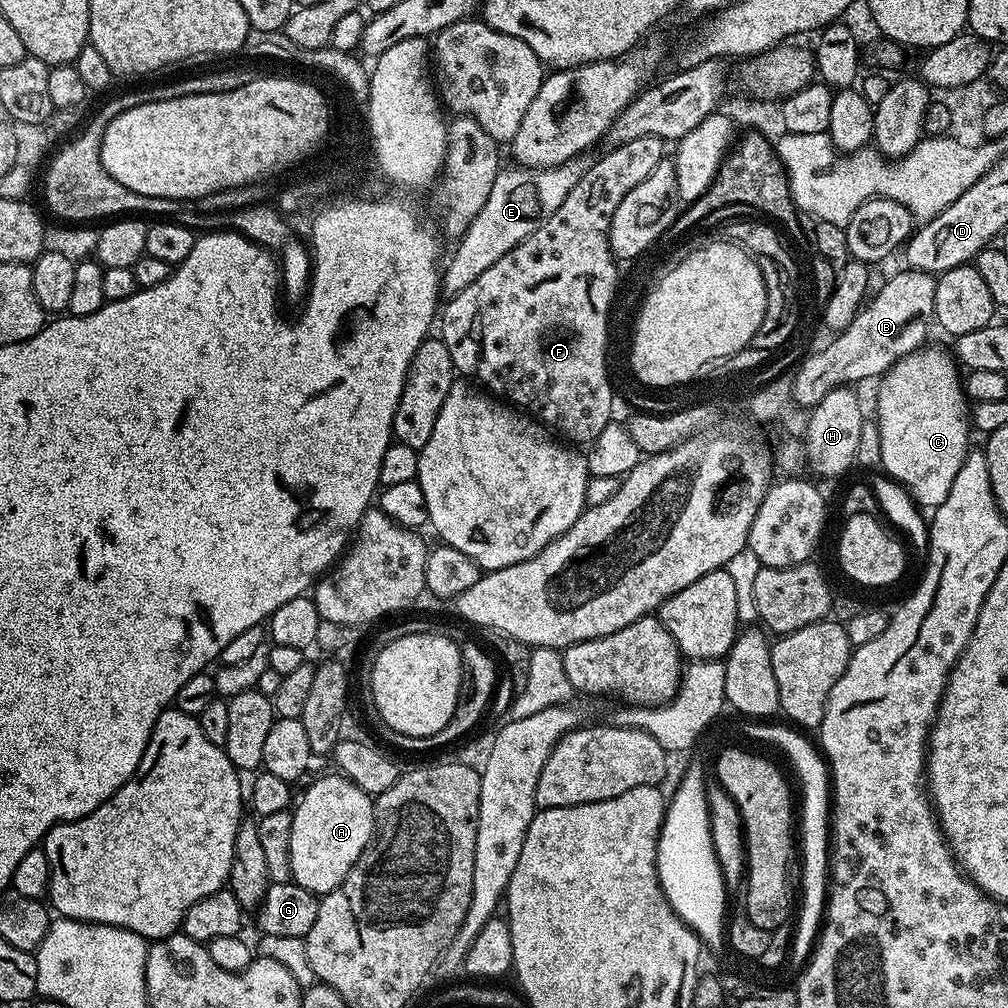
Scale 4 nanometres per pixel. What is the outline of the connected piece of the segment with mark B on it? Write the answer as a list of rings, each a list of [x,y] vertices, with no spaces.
[[[903,271],[887,277],[885,286],[879,291],[878,296],[867,301],[860,308],[848,328],[833,335],[833,341],[826,350],[806,355],[807,357],[800,364],[800,369],[791,377],[795,383],[795,397],[800,403],[801,409],[811,410],[815,408],[816,404],[822,402],[822,398],[826,398],[826,394],[830,394],[830,390],[835,388],[856,386],[859,380],[868,380],[871,376],[883,377],[884,373],[893,364],[897,364],[903,356],[908,356],[912,352],[917,352],[919,348],[925,347],[927,340],[924,339],[928,336],[928,320],[930,324],[933,319],[936,276],[931,272]]]

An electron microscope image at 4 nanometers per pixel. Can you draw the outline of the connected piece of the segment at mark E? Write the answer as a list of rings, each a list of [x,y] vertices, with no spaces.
[[[577,158],[553,168],[511,167],[505,167],[497,174],[494,186],[490,186],[490,195],[486,197],[486,206],[478,210],[474,222],[470,222],[463,236],[455,241],[453,248],[456,249],[449,260],[447,257],[442,270],[442,292],[445,297],[451,298],[466,290],[466,286],[470,286],[478,274],[490,270],[490,266],[494,266],[502,254],[514,250],[514,246],[534,234],[534,230],[538,230],[538,226],[542,226],[542,222],[546,222],[546,218],[550,218],[550,214],[554,214],[562,202],[566,202],[566,194],[578,186],[590,164],[584,158]]]

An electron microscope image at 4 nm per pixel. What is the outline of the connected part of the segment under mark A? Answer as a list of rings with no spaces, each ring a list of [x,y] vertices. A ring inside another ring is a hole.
[[[339,774],[314,781],[299,800],[294,804],[290,830],[292,879],[306,890],[323,894],[342,883],[366,850],[376,831],[376,806],[373,797]]]

